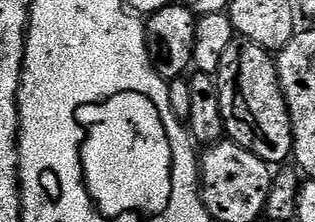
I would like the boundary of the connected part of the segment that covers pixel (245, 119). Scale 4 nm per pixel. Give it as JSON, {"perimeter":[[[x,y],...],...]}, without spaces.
{"perimeter":[[[234,39],[222,57],[219,88],[221,90],[221,110],[228,140],[259,155],[259,159],[269,162],[270,166],[277,167],[288,162],[285,160],[293,157],[293,121],[289,117],[285,92],[281,90],[281,80],[277,74],[277,62],[274,54],[250,41]]]}

